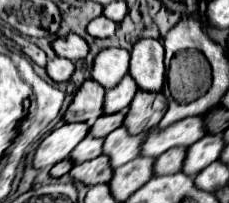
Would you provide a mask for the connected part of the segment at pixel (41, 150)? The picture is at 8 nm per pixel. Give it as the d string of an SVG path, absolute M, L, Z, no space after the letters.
M63 124L55 128L51 134L47 134L33 152L33 168L51 168L53 164L65 160L69 152L87 136L89 126L87 124Z

